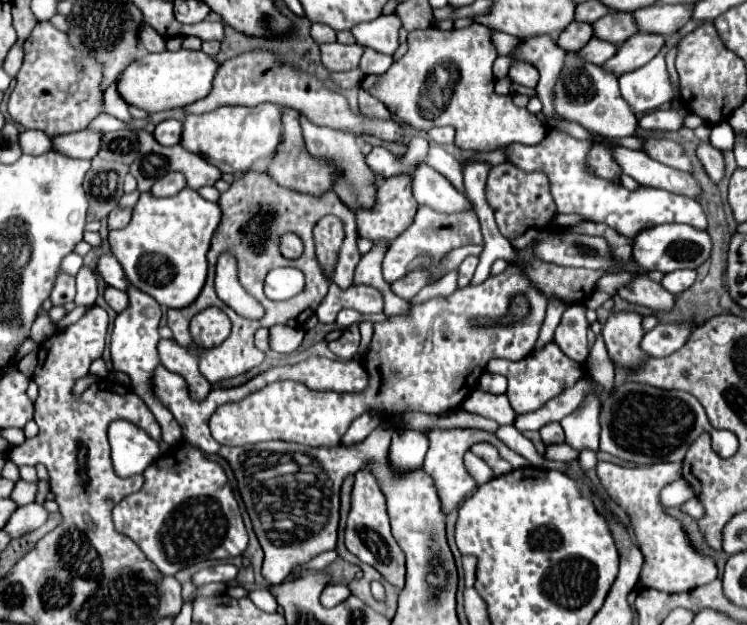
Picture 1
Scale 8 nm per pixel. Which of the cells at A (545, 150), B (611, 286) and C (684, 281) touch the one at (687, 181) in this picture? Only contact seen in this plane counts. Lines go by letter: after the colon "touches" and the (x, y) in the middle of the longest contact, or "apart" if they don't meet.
A: touches (670, 191)
B: apart
C: apart

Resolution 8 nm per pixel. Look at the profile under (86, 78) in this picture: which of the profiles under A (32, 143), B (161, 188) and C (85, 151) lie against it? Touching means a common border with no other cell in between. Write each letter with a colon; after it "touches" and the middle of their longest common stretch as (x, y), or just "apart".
A: touches (38, 130)
B: apart
C: touches (69, 132)

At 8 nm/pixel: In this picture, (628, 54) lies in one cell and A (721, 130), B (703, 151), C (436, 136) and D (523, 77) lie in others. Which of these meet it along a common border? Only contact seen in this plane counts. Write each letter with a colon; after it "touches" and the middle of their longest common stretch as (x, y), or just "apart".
A: apart
B: apart
C: apart
D: apart

